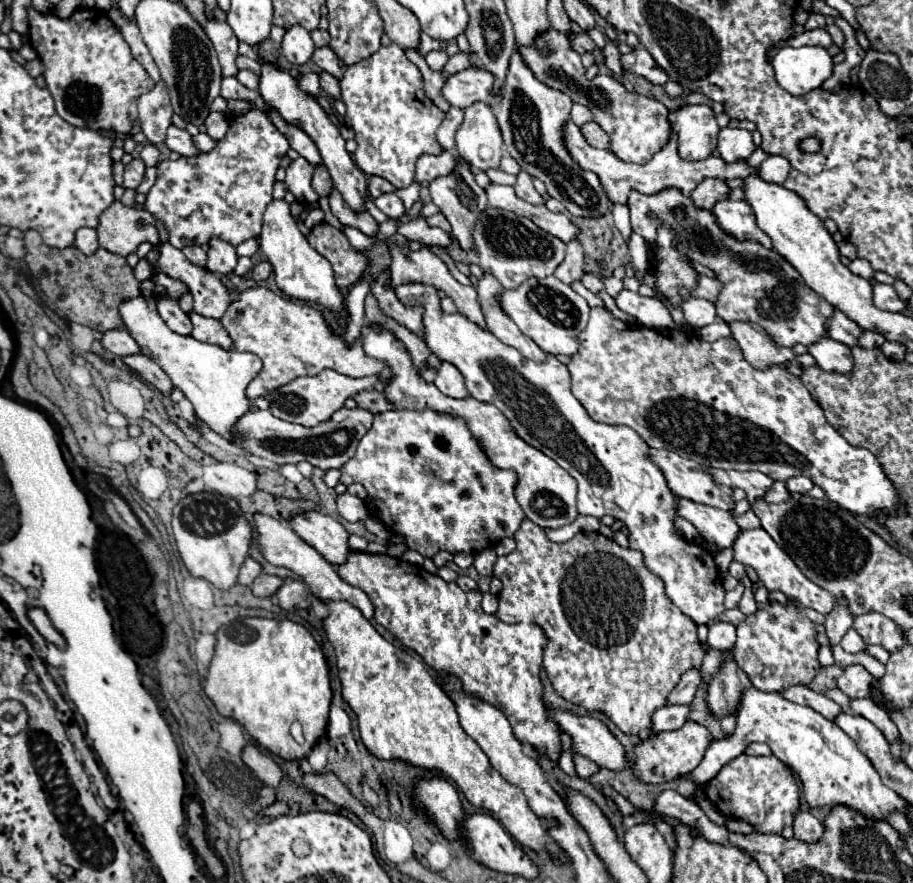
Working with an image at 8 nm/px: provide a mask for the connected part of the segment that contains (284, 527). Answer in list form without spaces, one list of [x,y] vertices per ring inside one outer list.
[[[257,512],[257,514],[253,514],[253,526],[257,532],[257,546],[269,564],[285,566],[285,568],[293,570],[295,574],[299,574],[309,584],[311,592],[317,598],[321,598],[321,600],[345,600],[345,602],[357,606],[365,618],[373,618],[373,604],[367,598],[367,594],[363,590],[347,584],[345,580],[341,580],[337,570],[323,556],[319,556],[319,552],[315,552],[315,548],[311,548],[309,544],[303,544],[303,540],[299,540],[299,536],[295,536],[295,532],[291,532],[289,524]]]

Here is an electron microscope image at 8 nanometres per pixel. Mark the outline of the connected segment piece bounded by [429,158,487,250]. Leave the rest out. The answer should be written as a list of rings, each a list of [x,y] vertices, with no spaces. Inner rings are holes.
[[[459,158],[459,168],[455,168],[455,172],[447,174],[447,176],[439,176],[439,180],[433,180],[429,184],[429,192],[433,202],[441,208],[441,212],[447,216],[447,220],[451,222],[451,234],[459,240],[459,244],[469,250],[473,246],[471,240],[471,226],[473,222],[479,218],[479,214],[485,210],[487,206],[487,196],[485,190],[477,186],[475,182],[475,174],[471,164],[467,164],[467,160]]]

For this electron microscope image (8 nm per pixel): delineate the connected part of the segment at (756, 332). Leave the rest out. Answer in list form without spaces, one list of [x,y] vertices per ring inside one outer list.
[[[735,322],[731,324],[731,334],[739,342],[745,360],[757,368],[767,370],[771,366],[785,368],[787,364],[795,364],[795,354],[791,348],[783,348],[773,342],[773,338],[753,322]]]

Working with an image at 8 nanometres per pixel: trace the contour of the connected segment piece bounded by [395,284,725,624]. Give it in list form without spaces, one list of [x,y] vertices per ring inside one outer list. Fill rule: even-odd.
[[[403,284],[395,290],[405,304],[425,306],[423,322],[427,346],[431,352],[437,352],[441,360],[447,360],[461,370],[469,394],[477,400],[495,404],[523,440],[553,458],[577,480],[579,514],[595,518],[609,514],[623,520],[629,528],[629,546],[639,550],[645,566],[663,580],[665,594],[671,602],[697,624],[711,624],[717,620],[725,610],[725,590],[715,560],[711,552],[701,546],[689,546],[673,528],[677,516],[673,492],[669,490],[663,472],[659,472],[659,468],[647,458],[647,444],[643,444],[641,436],[627,426],[599,424],[591,420],[583,404],[579,404],[571,392],[567,366],[555,356],[549,356],[547,362],[541,364],[533,362],[519,350],[503,344],[495,334],[469,322],[465,316],[443,314],[433,286]],[[589,460],[593,460],[595,476],[589,476]],[[629,488],[631,500],[625,502],[623,494],[629,494]]]

